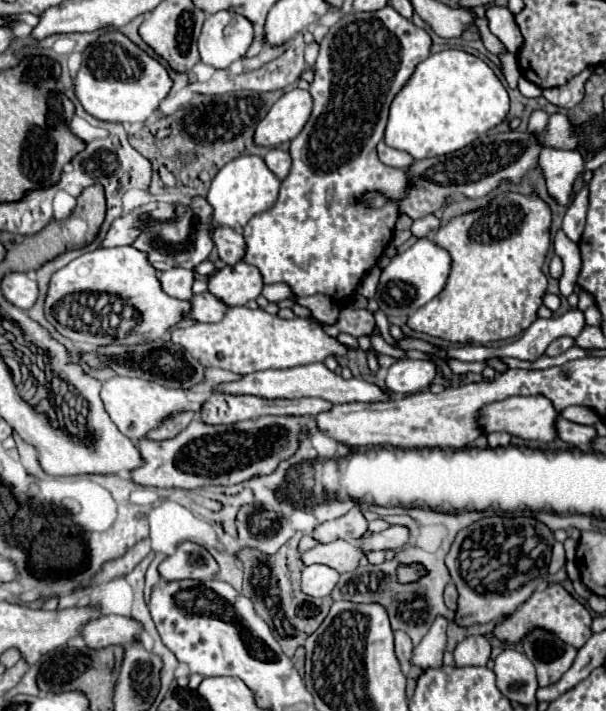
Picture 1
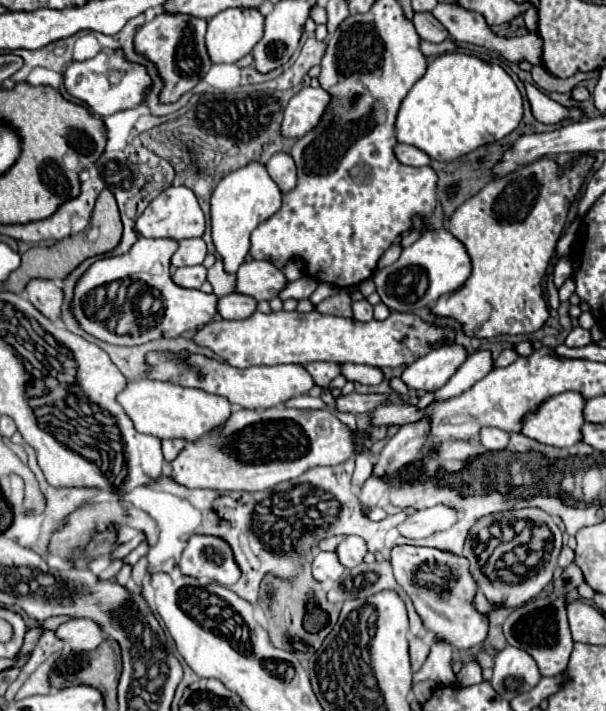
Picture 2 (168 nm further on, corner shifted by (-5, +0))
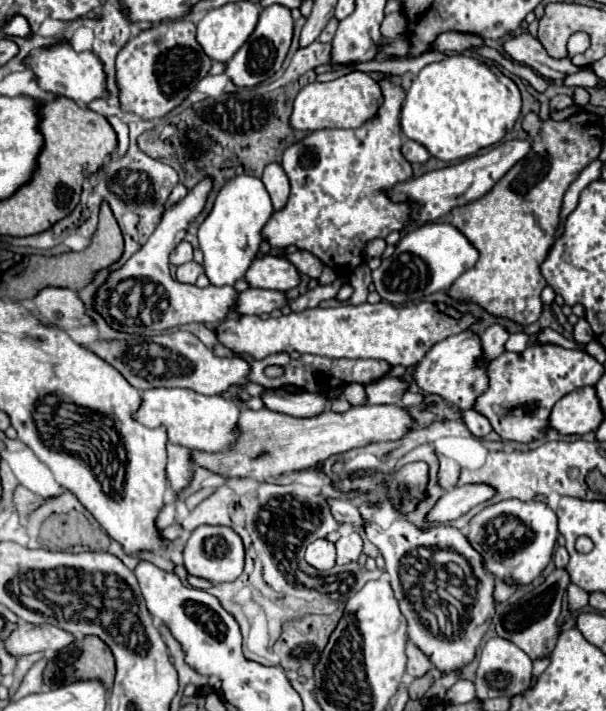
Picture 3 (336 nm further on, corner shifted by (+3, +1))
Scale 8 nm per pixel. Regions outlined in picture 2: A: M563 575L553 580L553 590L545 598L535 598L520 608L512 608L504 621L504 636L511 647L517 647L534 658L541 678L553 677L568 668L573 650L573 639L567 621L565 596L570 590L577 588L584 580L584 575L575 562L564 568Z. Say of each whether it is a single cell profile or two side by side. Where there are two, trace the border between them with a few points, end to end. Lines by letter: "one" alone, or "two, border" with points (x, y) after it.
A: one

